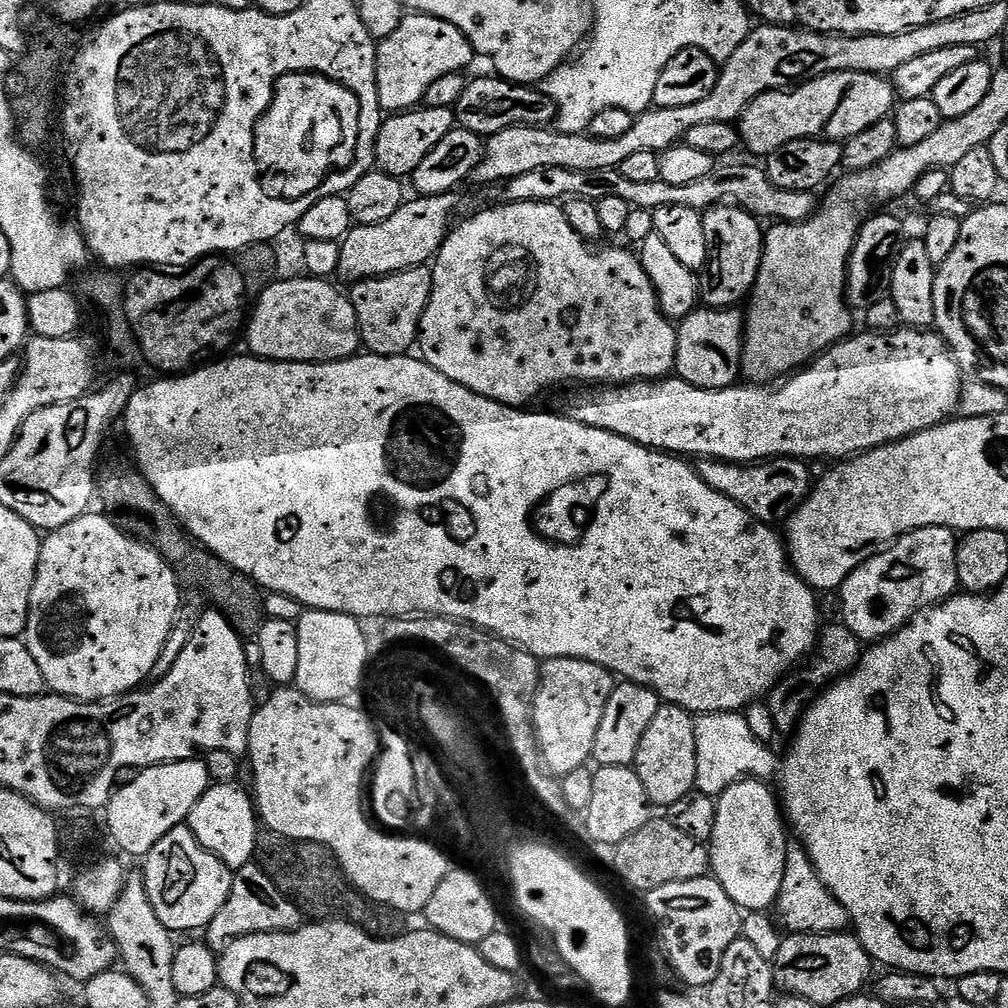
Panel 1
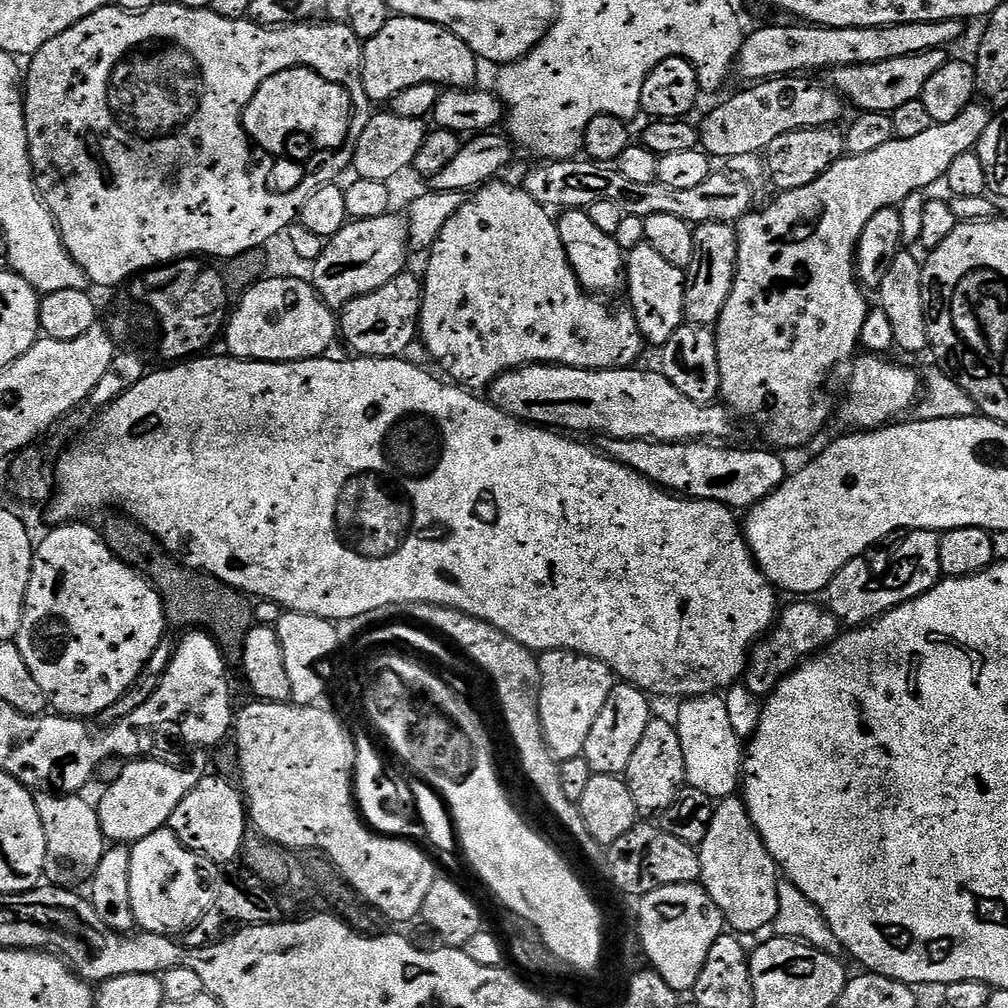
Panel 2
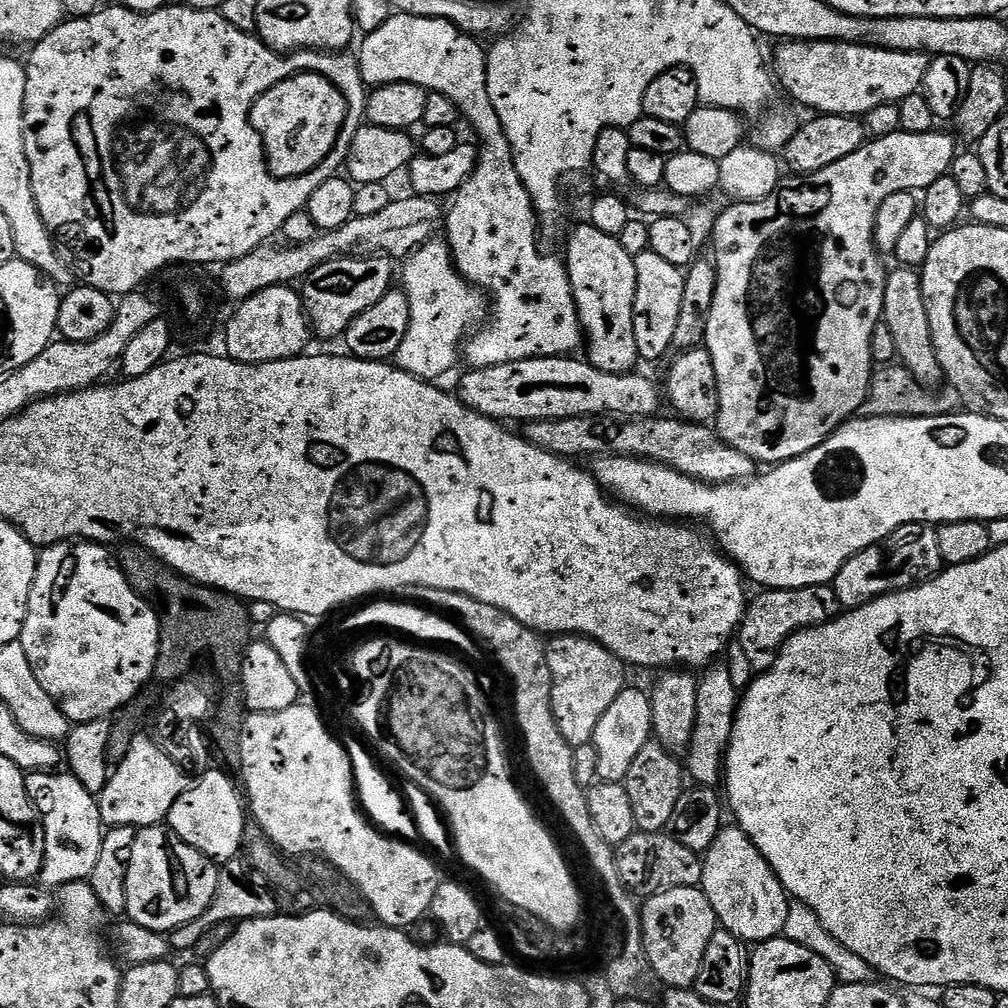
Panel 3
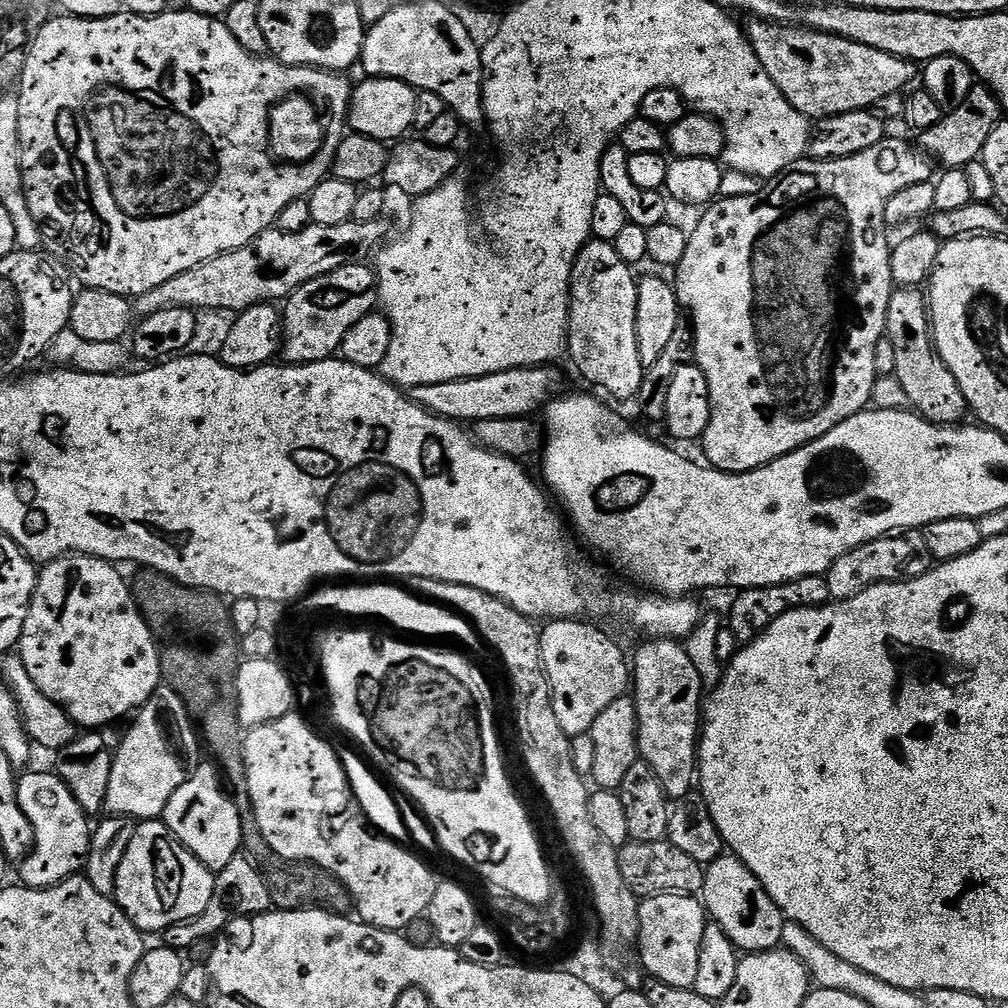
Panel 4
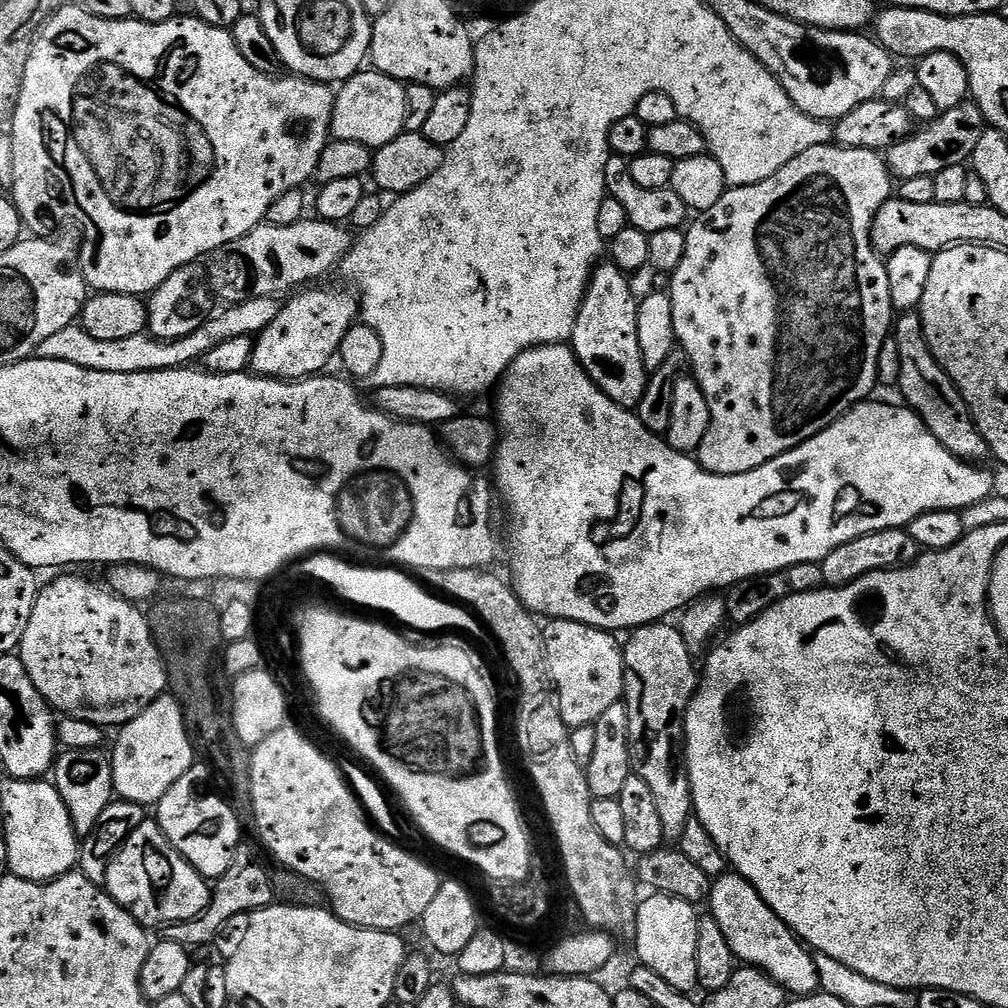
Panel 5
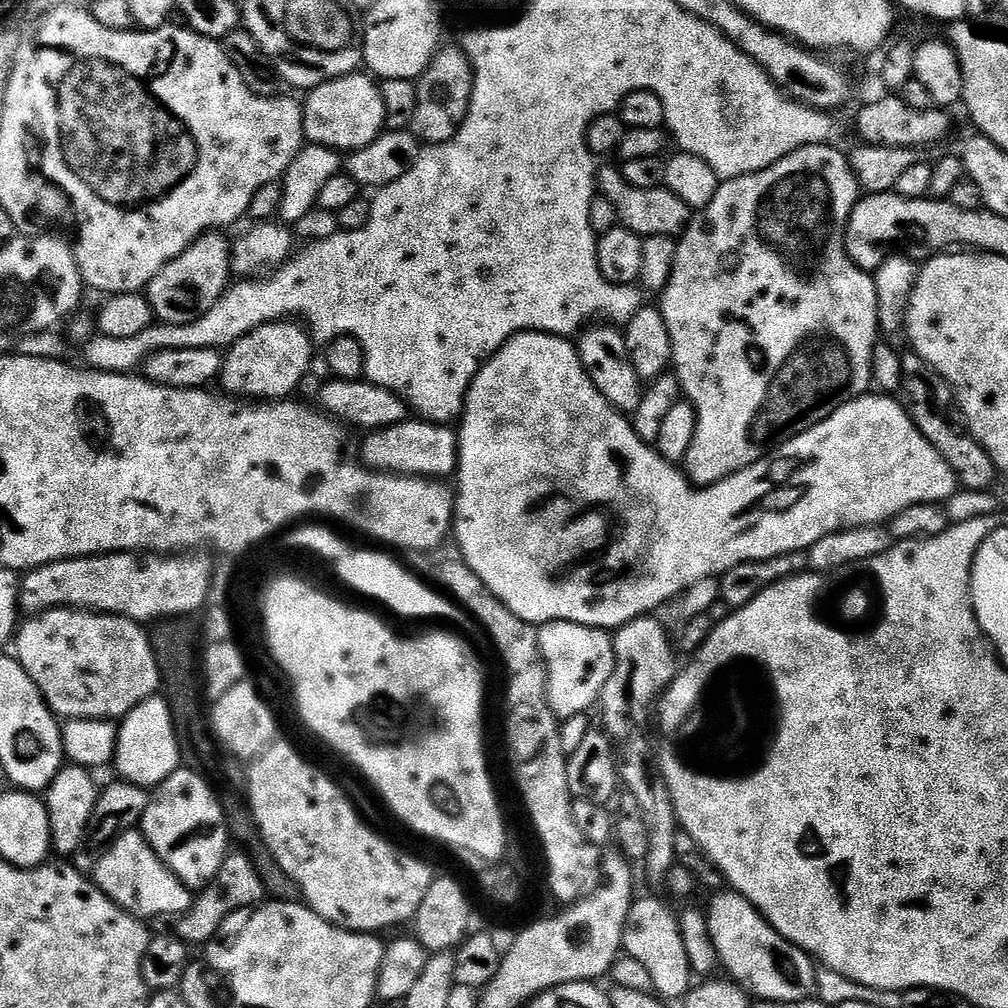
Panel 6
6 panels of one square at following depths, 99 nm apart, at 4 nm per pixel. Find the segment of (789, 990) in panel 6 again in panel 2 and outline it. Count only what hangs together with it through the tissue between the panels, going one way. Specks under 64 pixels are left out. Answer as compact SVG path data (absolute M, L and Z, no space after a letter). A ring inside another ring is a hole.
M739 795L727 796L725 800L717 803L710 834L706 834L704 843L699 845L698 851L704 864L703 879L706 881L707 890L716 904L723 909L727 923L737 928L733 928L737 933L760 932L767 924L768 927L775 925L776 915L780 909L782 868L761 836L761 831L749 811L749 805Z

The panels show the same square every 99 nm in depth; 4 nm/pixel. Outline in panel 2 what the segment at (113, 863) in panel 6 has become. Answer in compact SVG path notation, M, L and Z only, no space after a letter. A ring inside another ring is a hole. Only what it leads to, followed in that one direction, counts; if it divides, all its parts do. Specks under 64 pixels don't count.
M171 827L159 828L154 834L137 840L131 845L130 851L132 854L130 903L136 914L136 921L143 931L181 934L180 932L186 931L187 928L194 927L215 906L216 880L212 877L213 861L192 848L187 848Z

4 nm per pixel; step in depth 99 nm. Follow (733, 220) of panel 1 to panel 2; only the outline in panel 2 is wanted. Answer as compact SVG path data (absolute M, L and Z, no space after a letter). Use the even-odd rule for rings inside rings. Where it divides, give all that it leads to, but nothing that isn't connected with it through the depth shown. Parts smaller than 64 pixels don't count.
M708 223L696 228L696 243L698 245L698 263L694 268L696 280L694 276L688 289L685 315L691 323L712 326L719 321L734 290L740 262L740 238L737 229L731 223Z

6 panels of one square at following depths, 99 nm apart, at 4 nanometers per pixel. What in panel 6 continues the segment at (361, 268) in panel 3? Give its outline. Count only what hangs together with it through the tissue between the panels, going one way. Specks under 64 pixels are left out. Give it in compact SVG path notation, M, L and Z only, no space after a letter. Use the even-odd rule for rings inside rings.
M285 318L277 320L275 324L258 326L258 330L250 330L250 334L238 338L238 342L234 342L232 347L227 349L218 384L225 388L221 389L229 397L243 398L248 402L267 402L291 397L295 393L292 391L303 382L304 375L312 368L312 347L314 347L314 341L309 329L303 323Z

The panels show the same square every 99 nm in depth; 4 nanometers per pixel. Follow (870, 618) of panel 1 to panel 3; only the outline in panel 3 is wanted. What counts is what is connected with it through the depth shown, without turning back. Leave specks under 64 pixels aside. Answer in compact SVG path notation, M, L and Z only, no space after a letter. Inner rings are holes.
M925 527L924 532L917 540L908 540L900 544L888 556L888 569L879 572L880 556L879 551L867 548L854 558L850 558L838 570L834 587L836 596L840 599L841 609L857 608L868 604L877 596L883 596L886 592L901 592L903 588L914 588L917 584L925 584L927 580L939 574L945 567L942 554L938 554L938 538L936 528Z

